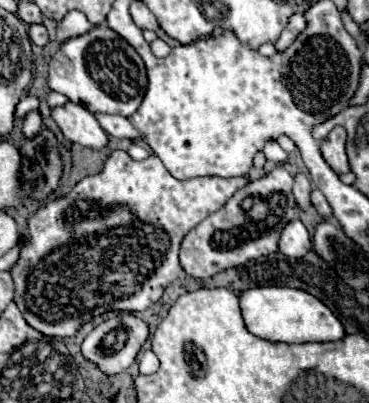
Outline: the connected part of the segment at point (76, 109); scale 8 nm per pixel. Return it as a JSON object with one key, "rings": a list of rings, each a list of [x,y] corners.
{"rings":[[[66,102],[64,106],[52,108],[52,120],[60,128],[62,136],[74,144],[100,150],[108,142],[108,134],[100,128],[94,114],[80,104]]]}

